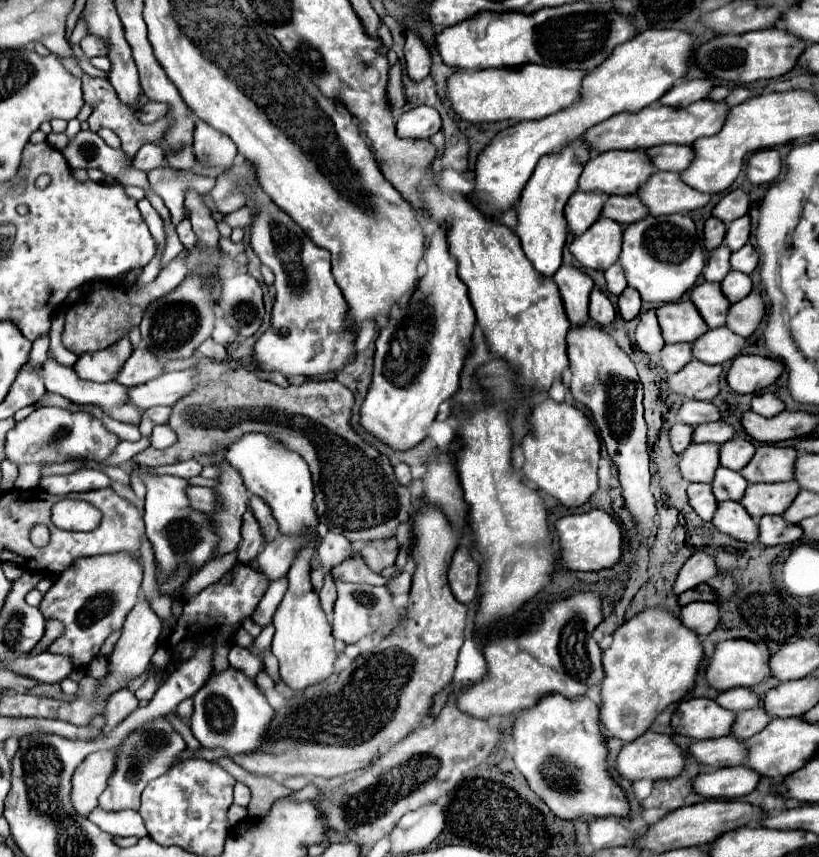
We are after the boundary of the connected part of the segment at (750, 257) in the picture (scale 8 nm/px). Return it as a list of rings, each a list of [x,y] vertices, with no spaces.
[[[748,242],[748,244],[744,244],[740,250],[732,252],[730,264],[732,264],[732,270],[750,274],[750,272],[758,266],[758,252],[756,252],[754,246]]]

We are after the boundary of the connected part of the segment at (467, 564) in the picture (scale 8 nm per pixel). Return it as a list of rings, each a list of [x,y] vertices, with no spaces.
[[[458,546],[454,556],[452,556],[452,564],[448,570],[448,582],[452,588],[452,594],[456,596],[458,602],[468,604],[476,598],[476,590],[478,590],[478,562],[472,558],[470,548],[466,546]]]

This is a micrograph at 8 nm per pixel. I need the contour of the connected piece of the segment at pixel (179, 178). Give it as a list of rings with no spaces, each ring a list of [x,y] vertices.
[[[164,164],[164,168],[148,174],[148,182],[150,188],[166,202],[172,216],[172,224],[178,226],[178,223],[185,218],[184,192],[188,188],[194,188],[200,195],[209,194],[215,186],[216,179],[197,175],[191,171],[174,170],[168,164]]]

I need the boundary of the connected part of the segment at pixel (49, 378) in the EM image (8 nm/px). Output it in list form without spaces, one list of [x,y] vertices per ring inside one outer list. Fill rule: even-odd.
[[[46,360],[44,368],[40,370],[40,374],[44,376],[44,384],[48,392],[56,392],[64,398],[68,398],[74,404],[94,404],[98,406],[106,416],[110,416],[112,420],[124,422],[124,424],[132,424],[132,426],[140,426],[140,408],[136,408],[130,398],[128,398],[128,388],[118,384],[118,382],[104,382],[104,384],[96,384],[96,382],[88,382],[88,380],[80,380],[76,376],[76,372],[70,366],[62,366],[56,360]]]

